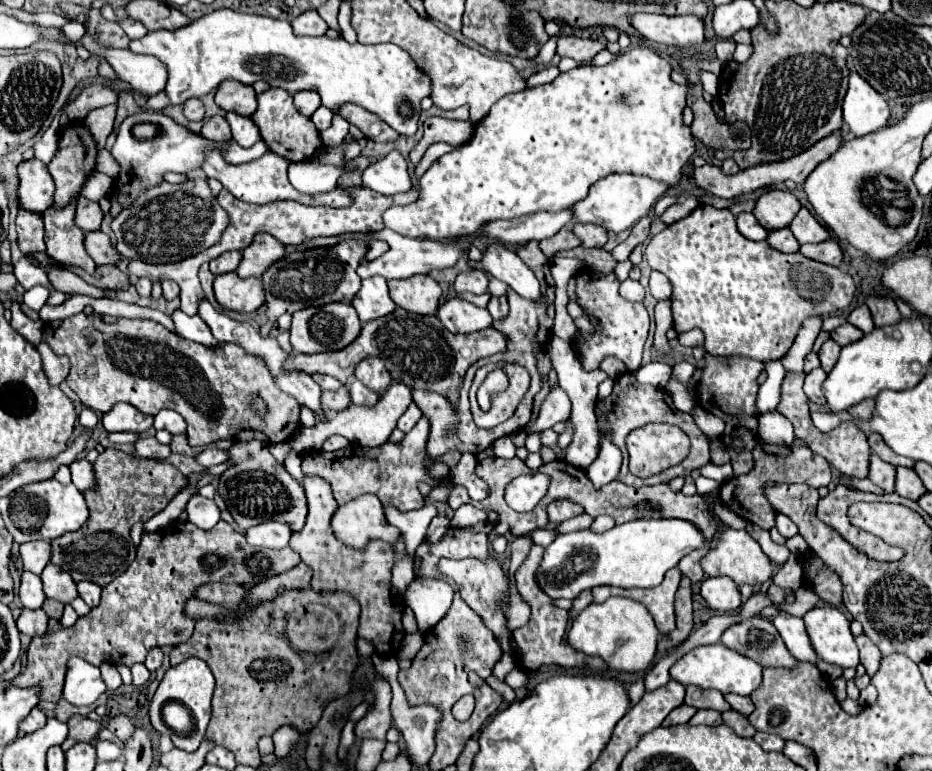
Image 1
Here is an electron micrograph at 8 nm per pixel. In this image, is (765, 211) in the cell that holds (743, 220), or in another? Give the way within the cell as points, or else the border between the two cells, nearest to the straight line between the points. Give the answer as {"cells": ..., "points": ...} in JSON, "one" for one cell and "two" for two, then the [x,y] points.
{"cells":"two","points":[[753,212],[760,225],[769,232]]}

